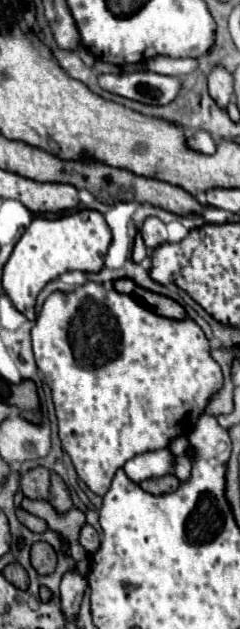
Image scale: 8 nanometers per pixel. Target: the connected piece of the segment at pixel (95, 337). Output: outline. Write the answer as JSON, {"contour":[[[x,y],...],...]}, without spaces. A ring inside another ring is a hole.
{"contour":[[[87,281],[83,287],[79,289],[73,289],[69,293],[63,293],[63,291],[55,291],[51,293],[45,303],[43,303],[43,309],[39,313],[39,317],[35,319],[35,325],[31,329],[31,337],[33,337],[33,353],[35,353],[35,363],[37,367],[41,369],[47,385],[51,387],[51,393],[53,393],[53,405],[55,405],[55,413],[57,413],[57,423],[59,423],[59,439],[61,439],[61,445],[63,449],[67,451],[67,455],[71,457],[75,469],[77,469],[77,475],[79,479],[99,497],[103,497],[107,491],[109,491],[109,485],[111,485],[111,479],[115,475],[115,471],[119,467],[123,467],[129,459],[133,459],[135,455],[139,453],[145,453],[145,451],[157,451],[157,449],[165,449],[175,437],[179,435],[189,435],[193,431],[193,425],[197,423],[199,415],[203,413],[203,409],[207,407],[209,399],[213,393],[217,393],[223,385],[223,373],[221,373],[221,367],[217,361],[211,359],[209,355],[209,341],[205,337],[205,333],[201,331],[201,327],[185,317],[181,321],[177,319],[167,319],[167,317],[161,317],[157,315],[155,311],[151,311],[149,307],[143,307],[141,303],[137,303],[135,299],[131,299],[129,295],[123,295],[123,293],[117,293],[115,289],[105,289],[101,283],[95,283],[95,281]]]}

